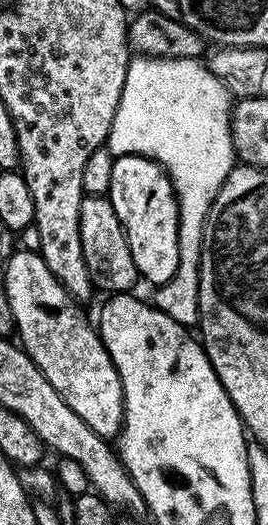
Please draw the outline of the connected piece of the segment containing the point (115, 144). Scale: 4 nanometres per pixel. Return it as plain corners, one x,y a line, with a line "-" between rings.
137,56
127,68
127,80
123,84
123,96
115,112
113,127
109,133
107,149
110,154
138,154
158,162
173,181
179,208
179,268
167,284
156,287
155,305
171,320
186,328
199,322
199,264
201,263
201,241
207,212
223,188
223,180
233,171
233,127
231,125
231,95
223,80
209,71
201,58
147,58

